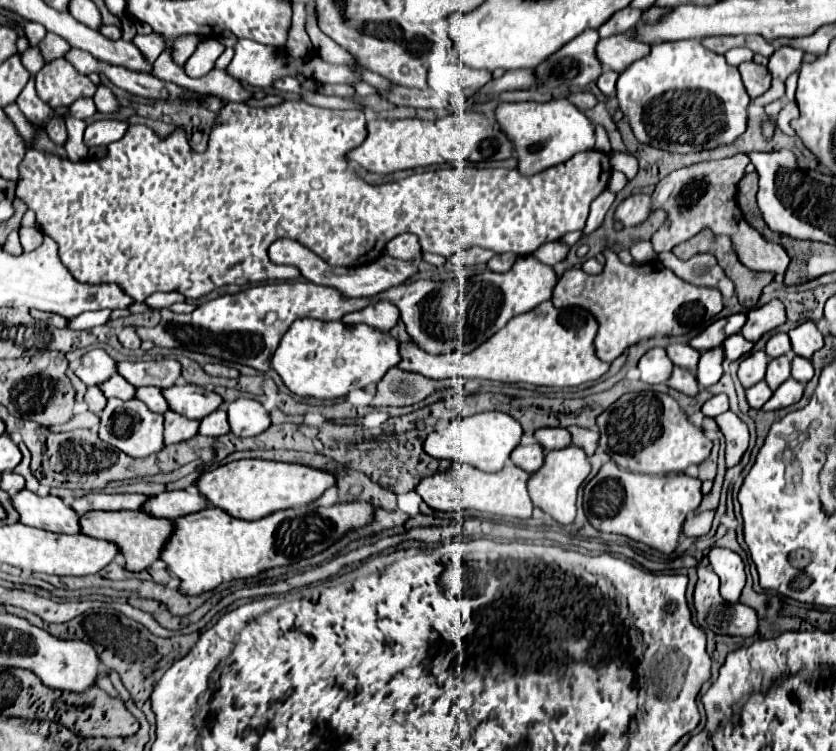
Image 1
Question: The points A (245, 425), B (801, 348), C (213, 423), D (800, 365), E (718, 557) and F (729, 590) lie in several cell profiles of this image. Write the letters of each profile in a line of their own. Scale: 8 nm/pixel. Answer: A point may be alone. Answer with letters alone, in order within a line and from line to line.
A
B
C
D
E F

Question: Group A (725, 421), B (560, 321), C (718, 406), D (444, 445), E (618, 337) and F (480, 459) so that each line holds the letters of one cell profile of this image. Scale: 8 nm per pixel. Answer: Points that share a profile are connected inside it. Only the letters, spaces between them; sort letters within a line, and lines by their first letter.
A
B
C
D F
E

